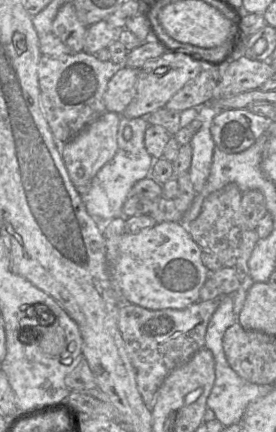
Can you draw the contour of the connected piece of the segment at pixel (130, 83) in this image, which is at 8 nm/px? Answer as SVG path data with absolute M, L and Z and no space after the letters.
M122 66L110 79L104 94L104 104L107 112L122 115L126 107L134 99L138 70Z

